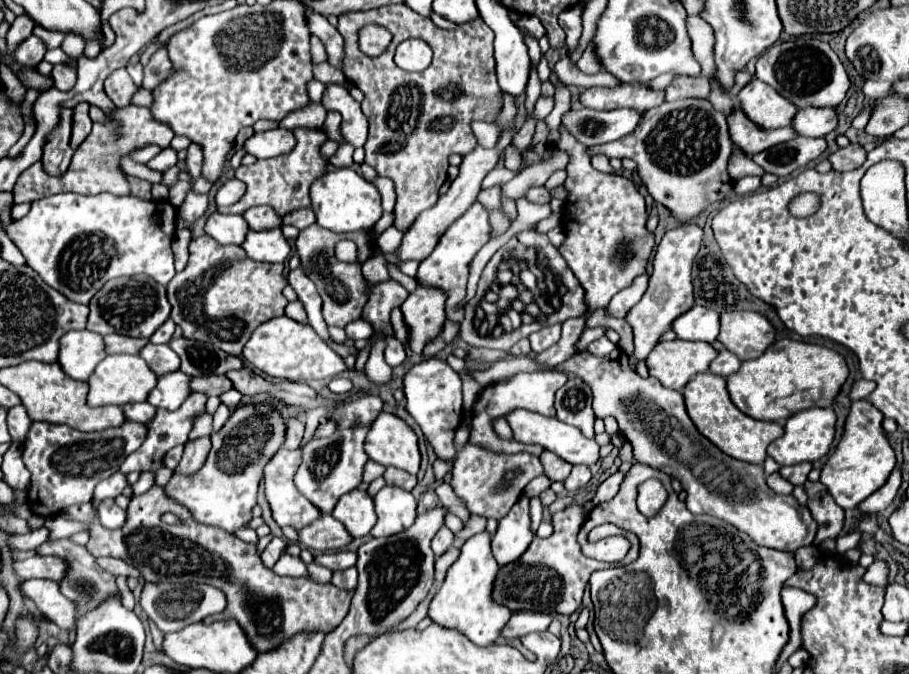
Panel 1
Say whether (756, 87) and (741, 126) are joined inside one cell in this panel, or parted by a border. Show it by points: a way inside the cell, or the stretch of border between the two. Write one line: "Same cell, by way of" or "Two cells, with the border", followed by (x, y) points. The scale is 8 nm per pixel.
Two cells, with the border (737, 105), (745, 112), (745, 115), (750, 120), (752, 120), (752, 122), (754, 122), (754, 124), (757, 124), (762, 128), (780, 129), (792, 125)

